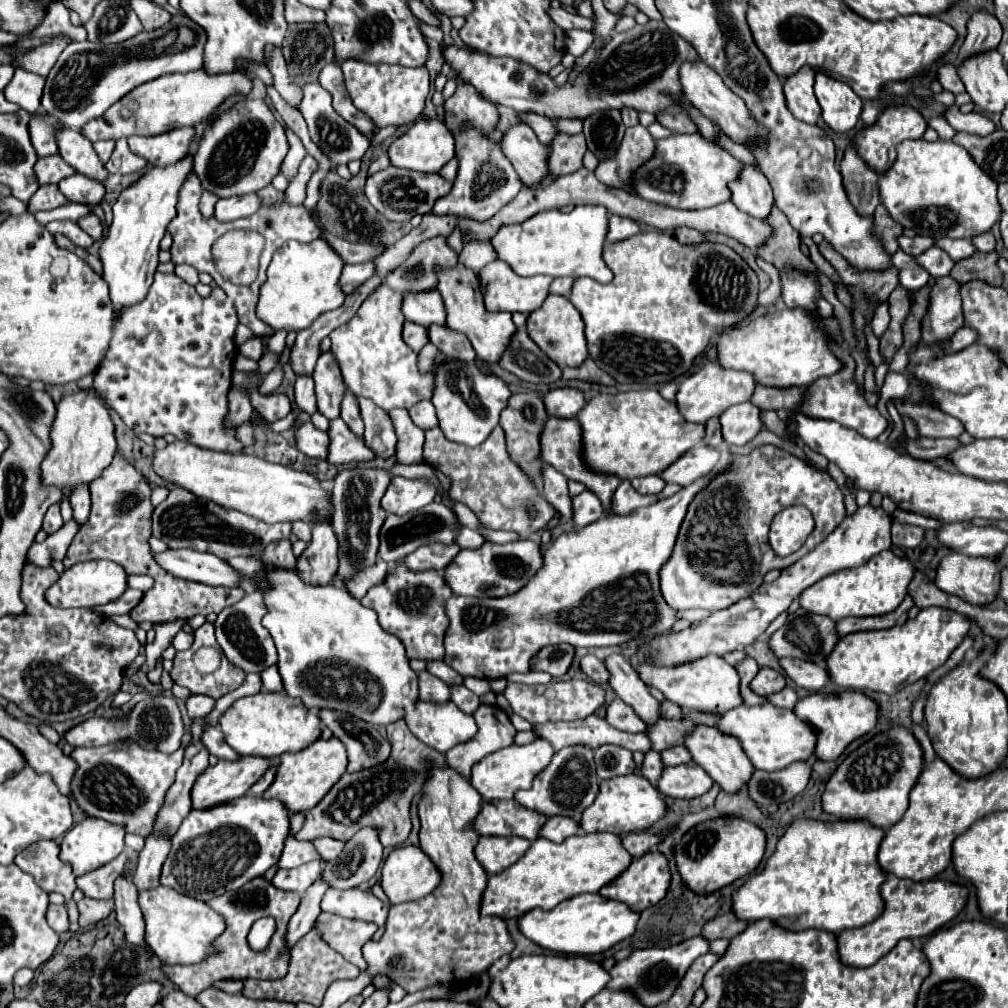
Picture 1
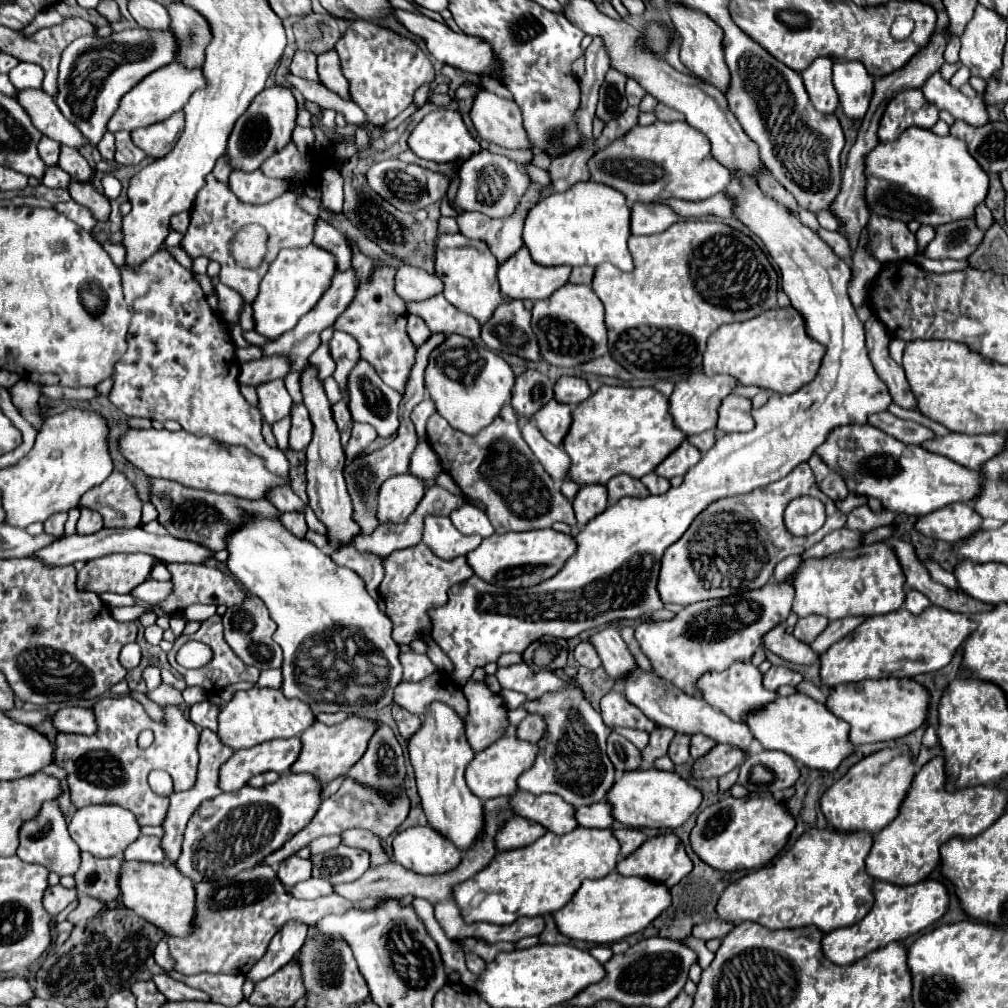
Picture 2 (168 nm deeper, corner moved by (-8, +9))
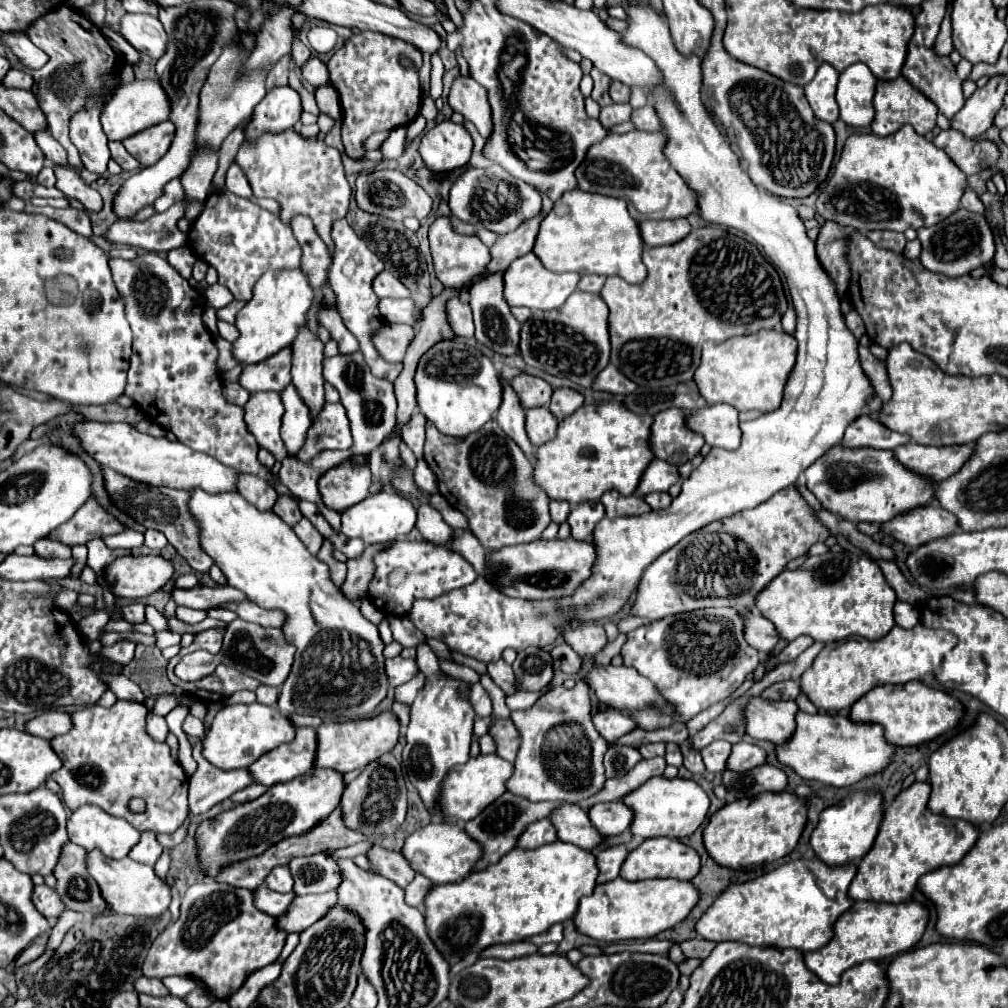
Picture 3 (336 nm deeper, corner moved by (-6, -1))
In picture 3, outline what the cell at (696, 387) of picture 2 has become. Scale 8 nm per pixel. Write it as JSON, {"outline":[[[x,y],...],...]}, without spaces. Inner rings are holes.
{"outline":[[[671,407],[655,415],[651,439],[655,457],[673,465],[683,465],[701,451],[705,439],[701,433],[687,427],[687,415],[689,413],[681,411],[679,407]]]}

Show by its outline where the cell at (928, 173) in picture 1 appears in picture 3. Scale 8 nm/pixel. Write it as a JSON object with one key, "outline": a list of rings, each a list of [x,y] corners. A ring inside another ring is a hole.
{"outline":[[[901,127],[895,135],[877,137],[873,133],[865,135],[851,135],[843,147],[841,159],[835,165],[835,173],[825,181],[821,195],[817,199],[817,213],[823,219],[841,223],[845,227],[853,227],[857,231],[873,231],[873,229],[887,229],[887,231],[905,231],[909,227],[921,229],[931,227],[953,215],[961,209],[961,197],[967,191],[967,175],[953,165],[949,155],[941,151],[931,139],[917,135],[913,127]]]}

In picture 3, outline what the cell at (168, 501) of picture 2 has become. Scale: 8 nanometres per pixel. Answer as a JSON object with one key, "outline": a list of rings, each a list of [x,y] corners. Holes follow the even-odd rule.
{"outline":[[[103,469],[105,475],[105,483],[107,483],[107,491],[113,497],[113,501],[119,505],[119,509],[127,509],[127,513],[141,523],[145,529],[157,529],[161,531],[167,541],[177,549],[177,553],[187,559],[187,563],[205,573],[209,571],[209,567],[213,565],[213,559],[201,549],[201,541],[199,541],[199,523],[193,519],[191,511],[189,511],[189,491],[173,491],[169,487],[149,487],[145,483],[137,483],[129,477],[121,477],[119,473],[115,473],[113,469]]]}

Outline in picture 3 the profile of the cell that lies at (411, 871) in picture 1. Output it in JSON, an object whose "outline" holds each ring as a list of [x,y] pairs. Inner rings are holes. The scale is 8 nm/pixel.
{"outline":[[[431,821],[429,825],[417,829],[405,839],[403,857],[409,861],[415,873],[425,875],[433,885],[441,885],[461,881],[471,871],[473,863],[481,857],[481,847],[465,835],[463,827],[445,821]]]}

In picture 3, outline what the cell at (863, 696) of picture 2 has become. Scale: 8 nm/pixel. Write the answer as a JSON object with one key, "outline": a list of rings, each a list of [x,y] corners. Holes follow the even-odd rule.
{"outline":[[[921,681],[905,683],[905,685],[889,685],[889,687],[875,687],[869,695],[863,695],[853,703],[849,719],[853,723],[877,723],[885,729],[885,741],[891,745],[907,747],[927,743],[933,737],[953,729],[963,715],[963,705],[949,693],[941,689],[927,687]]]}

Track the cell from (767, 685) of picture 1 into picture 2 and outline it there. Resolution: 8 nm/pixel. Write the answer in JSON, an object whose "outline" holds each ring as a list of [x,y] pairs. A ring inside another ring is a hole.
{"outline":[[[771,667],[765,675],[763,675],[763,685],[765,685],[765,689],[769,689],[769,691],[777,691],[779,687],[783,687],[783,685],[799,685],[803,681],[803,677],[801,677],[801,673],[795,673],[795,671],[791,671],[791,669],[787,669],[787,667]]]}

